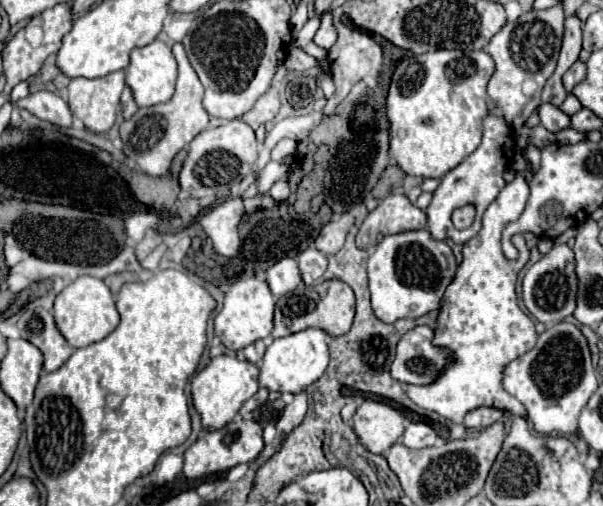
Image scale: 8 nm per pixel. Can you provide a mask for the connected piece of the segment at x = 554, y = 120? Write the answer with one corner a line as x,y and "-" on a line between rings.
541,104
541,108
539,108
539,118
541,118
541,124
543,124
549,132
557,132
557,130
567,128
567,126
571,124
571,118
569,118
563,110
559,110
559,108
551,106
551,104

